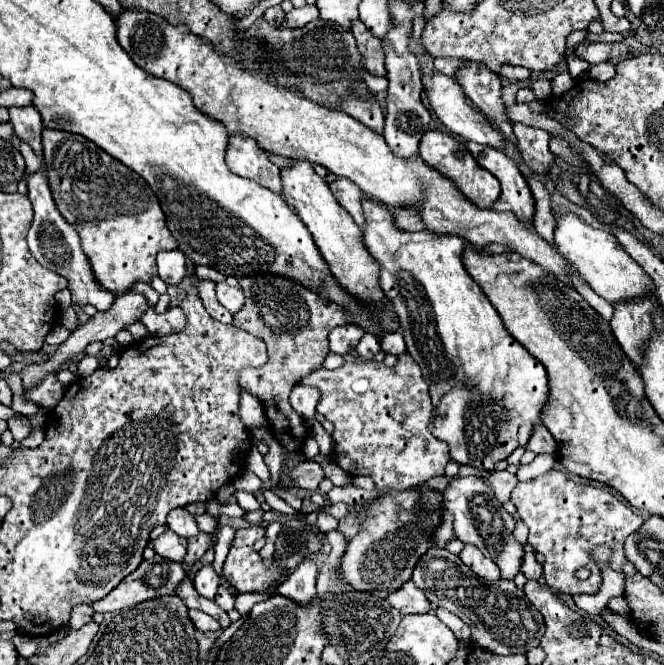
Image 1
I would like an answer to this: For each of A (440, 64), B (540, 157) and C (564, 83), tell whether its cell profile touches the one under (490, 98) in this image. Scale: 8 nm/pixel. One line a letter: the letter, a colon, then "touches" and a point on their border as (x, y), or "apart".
A: touches (460, 67)
B: touches (514, 134)
C: apart

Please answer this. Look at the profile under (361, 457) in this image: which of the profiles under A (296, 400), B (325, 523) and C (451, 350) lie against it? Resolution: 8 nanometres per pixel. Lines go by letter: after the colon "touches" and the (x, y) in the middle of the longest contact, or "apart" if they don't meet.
A: touches (314, 388)
B: apart
C: touches (431, 403)

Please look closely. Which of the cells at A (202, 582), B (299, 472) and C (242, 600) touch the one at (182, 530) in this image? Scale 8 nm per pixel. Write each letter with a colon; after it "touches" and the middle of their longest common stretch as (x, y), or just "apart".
A: apart
B: apart
C: apart

